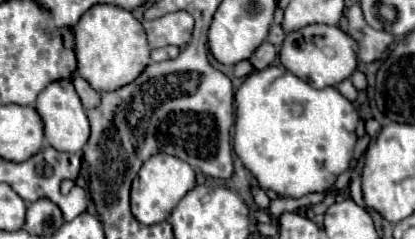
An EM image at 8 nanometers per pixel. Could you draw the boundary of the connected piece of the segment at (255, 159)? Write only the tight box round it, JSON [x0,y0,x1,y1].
[233,67,359,199]

